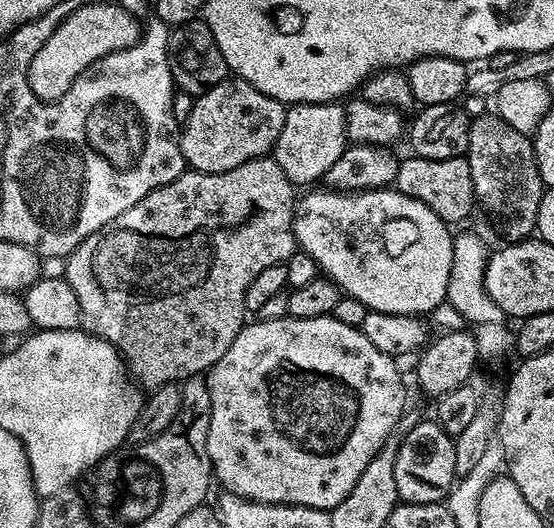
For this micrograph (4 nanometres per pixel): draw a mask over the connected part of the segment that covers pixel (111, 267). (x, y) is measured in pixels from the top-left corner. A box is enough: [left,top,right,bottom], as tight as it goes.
[64,157,296,389]

